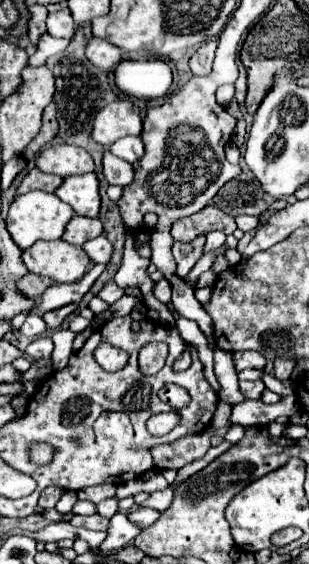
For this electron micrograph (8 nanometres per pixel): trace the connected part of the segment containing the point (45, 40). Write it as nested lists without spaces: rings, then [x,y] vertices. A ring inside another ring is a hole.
[[[42,35],[38,41],[38,51],[33,58],[29,58],[27,65],[32,68],[42,66],[49,57],[64,51],[64,47],[68,47],[68,39],[56,39],[52,35]]]

